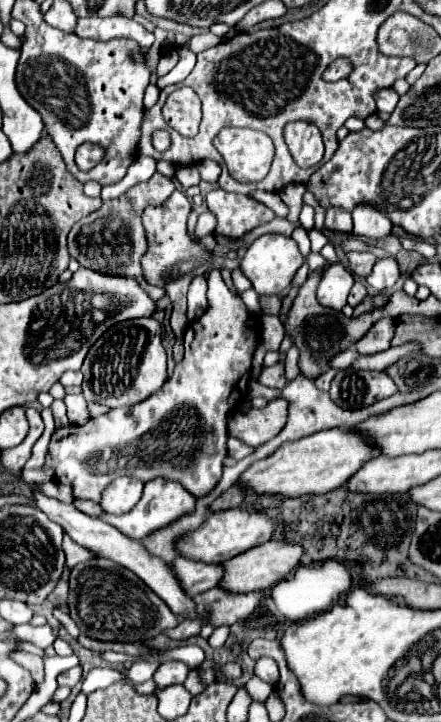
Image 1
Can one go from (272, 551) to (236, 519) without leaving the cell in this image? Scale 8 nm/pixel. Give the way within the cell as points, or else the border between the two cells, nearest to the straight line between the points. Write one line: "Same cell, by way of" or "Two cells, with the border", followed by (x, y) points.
Two cells, with the border (220, 565), (222, 562), (226, 563), (226, 560), (234, 558), (234, 556), (249, 550), (251, 547), (271, 541)

